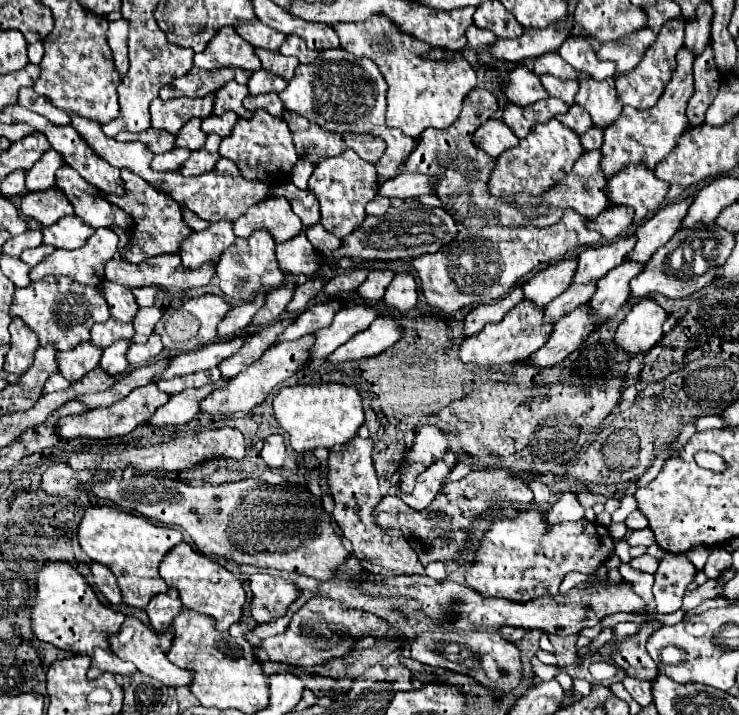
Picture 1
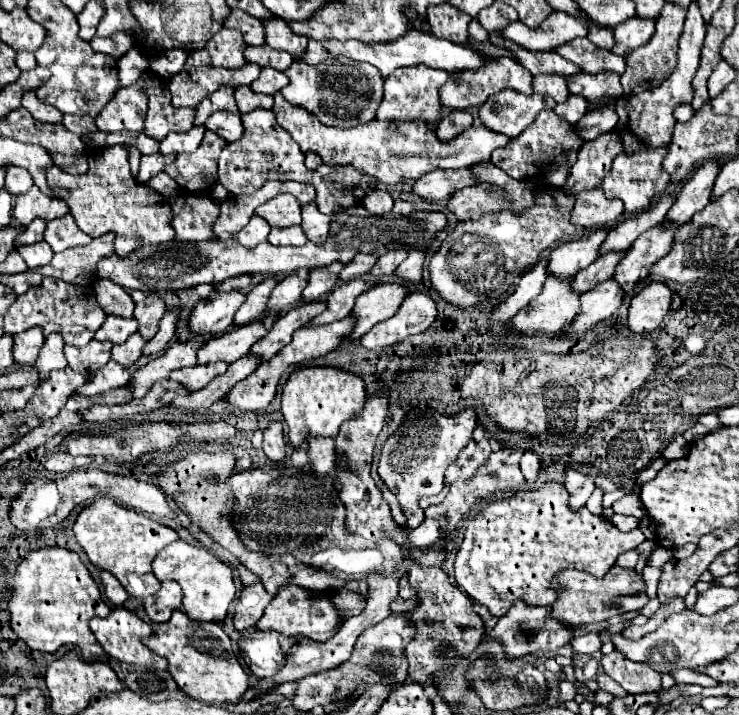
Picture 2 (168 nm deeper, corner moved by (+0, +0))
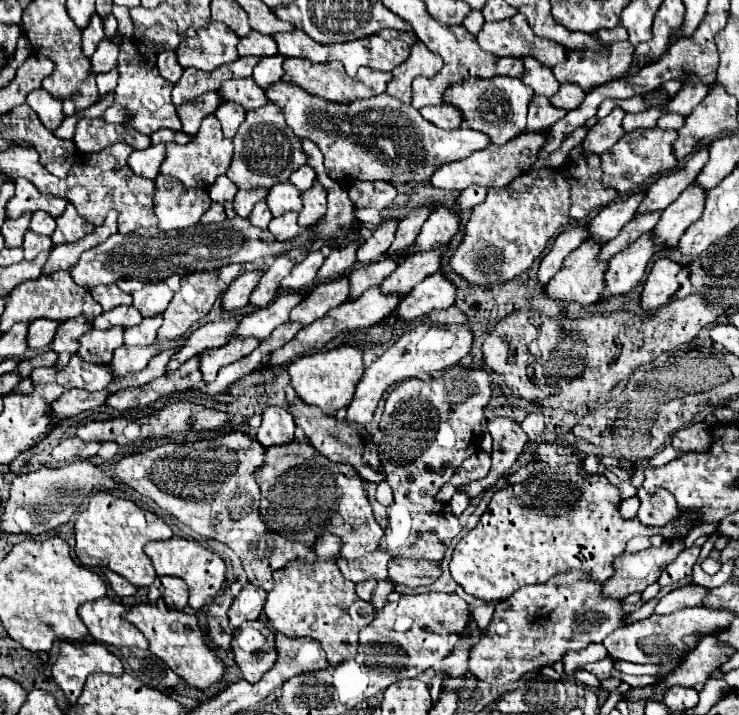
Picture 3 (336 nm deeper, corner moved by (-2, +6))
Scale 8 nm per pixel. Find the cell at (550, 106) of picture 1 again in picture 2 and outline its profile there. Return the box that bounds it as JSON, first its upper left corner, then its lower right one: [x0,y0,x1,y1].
[478,90,556,138]

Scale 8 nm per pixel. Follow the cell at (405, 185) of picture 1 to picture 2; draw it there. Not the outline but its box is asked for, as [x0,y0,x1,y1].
[412,166,476,202]

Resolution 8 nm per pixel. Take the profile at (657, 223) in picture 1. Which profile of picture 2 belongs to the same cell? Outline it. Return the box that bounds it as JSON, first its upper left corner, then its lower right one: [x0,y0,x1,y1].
[666,162,720,226]

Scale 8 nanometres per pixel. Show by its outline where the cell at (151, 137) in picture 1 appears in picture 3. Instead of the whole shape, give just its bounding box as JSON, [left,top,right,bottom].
[74,118,152,152]

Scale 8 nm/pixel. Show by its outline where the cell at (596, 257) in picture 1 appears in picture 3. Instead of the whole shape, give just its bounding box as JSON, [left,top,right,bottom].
[636,148,708,214]

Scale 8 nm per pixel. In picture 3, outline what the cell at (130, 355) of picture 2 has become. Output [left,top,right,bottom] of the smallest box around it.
[124,316,162,346]

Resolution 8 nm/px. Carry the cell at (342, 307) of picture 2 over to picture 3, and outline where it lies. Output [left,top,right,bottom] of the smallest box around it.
[348,258,396,300]

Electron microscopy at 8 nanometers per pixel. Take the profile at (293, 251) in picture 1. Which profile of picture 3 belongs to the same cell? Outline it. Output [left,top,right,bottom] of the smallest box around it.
[268,212,300,242]

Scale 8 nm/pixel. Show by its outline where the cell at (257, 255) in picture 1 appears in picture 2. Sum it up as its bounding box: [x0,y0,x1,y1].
[234,214,270,248]

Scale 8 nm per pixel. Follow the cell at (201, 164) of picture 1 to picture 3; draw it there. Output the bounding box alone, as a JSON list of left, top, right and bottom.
[160,114,232,188]

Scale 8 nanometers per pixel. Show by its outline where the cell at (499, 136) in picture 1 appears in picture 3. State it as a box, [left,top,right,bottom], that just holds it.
[266,82,490,184]

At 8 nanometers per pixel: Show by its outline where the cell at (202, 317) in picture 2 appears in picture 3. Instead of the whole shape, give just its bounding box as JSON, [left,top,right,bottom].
[222,272,262,310]

